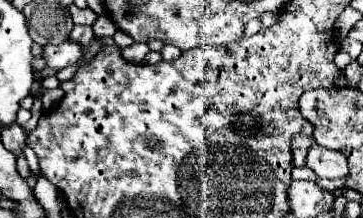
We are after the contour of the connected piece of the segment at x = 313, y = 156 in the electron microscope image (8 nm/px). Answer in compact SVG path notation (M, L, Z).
M313 144L309 148L307 166L317 174L317 178L337 180L337 178L347 176L345 154L333 152L333 150L327 150L327 148L321 148L319 144Z

